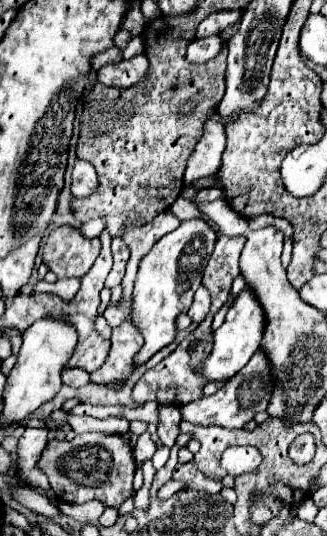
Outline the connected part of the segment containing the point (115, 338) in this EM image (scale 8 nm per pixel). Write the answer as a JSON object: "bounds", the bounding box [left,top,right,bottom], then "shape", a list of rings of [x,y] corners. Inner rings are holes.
{"bounds":[91,322,141,380],"shape":[[[123,322],[113,330],[111,352],[107,362],[91,374],[93,380],[117,380],[117,372],[133,372],[133,356],[141,350],[141,332],[135,330],[131,322]]]}

